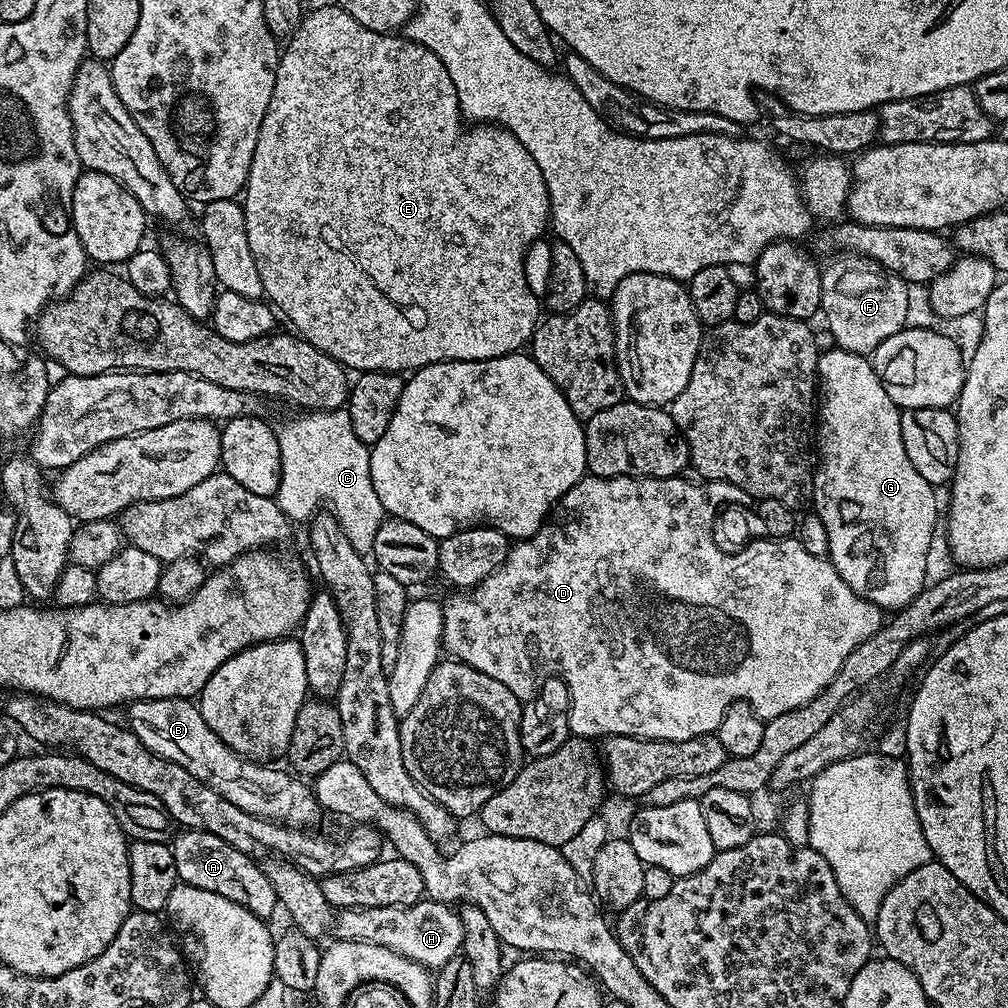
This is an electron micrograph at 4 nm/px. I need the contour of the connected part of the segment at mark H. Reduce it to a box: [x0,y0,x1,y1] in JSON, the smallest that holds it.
[334,898,464,970]

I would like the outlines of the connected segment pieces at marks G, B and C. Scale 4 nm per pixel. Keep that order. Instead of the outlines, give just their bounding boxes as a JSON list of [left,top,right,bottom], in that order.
[[810,347,937,610],[126,699,322,828],[274,407,386,557]]

